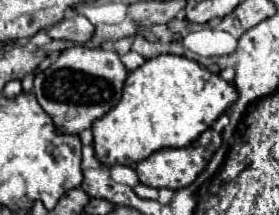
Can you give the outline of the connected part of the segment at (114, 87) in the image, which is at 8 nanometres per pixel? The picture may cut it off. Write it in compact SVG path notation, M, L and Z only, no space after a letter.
M76 45L64 49L48 69L36 73L34 93L60 133L76 133L84 145L92 145L92 123L120 101L126 77L128 71L116 51Z

